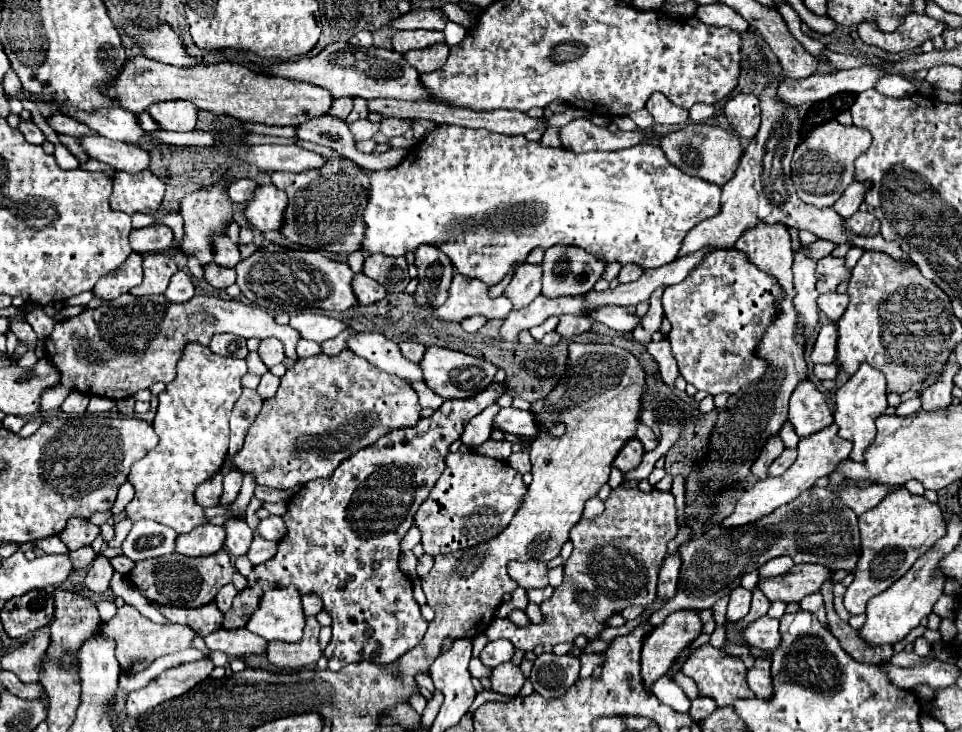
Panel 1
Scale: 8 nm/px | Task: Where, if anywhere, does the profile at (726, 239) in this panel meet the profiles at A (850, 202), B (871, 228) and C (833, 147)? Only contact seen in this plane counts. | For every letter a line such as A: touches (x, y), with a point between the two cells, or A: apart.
A: touches (837, 213)
B: touches (858, 233)
C: touches (794, 186)

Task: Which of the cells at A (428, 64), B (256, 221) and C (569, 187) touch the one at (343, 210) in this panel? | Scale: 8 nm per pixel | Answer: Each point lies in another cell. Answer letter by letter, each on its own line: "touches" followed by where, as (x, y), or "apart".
A: apart
B: touches (286, 203)
C: touches (365, 207)

